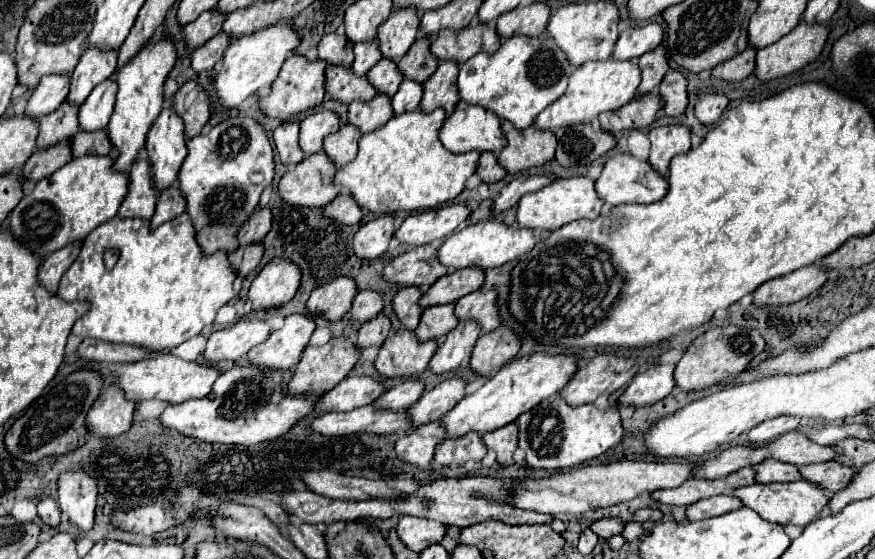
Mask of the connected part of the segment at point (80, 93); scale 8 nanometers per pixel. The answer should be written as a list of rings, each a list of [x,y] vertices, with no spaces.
[[[89,48],[75,66],[71,74],[71,88],[67,94],[67,104],[81,106],[91,90],[107,80],[117,66],[117,52],[99,52],[95,48]]]

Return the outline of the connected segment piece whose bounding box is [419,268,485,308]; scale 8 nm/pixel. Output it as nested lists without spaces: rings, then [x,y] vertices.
[[[463,268],[463,272],[445,274],[423,292],[419,304],[421,308],[429,308],[437,304],[457,302],[459,298],[479,290],[483,284],[483,278],[485,278],[483,270],[477,270],[477,268]]]

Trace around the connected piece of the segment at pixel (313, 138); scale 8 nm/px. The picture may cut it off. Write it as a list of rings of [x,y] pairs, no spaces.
[[[323,110],[307,116],[301,122],[299,130],[299,148],[305,152],[305,156],[321,152],[321,140],[333,132],[337,132],[341,126],[339,116],[335,112]]]

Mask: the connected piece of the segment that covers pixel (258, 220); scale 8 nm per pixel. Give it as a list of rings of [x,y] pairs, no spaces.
[[[261,208],[259,212],[255,212],[255,216],[251,216],[249,224],[239,230],[239,234],[237,234],[239,248],[263,242],[263,238],[269,232],[269,228],[271,228],[271,210],[269,208]]]

